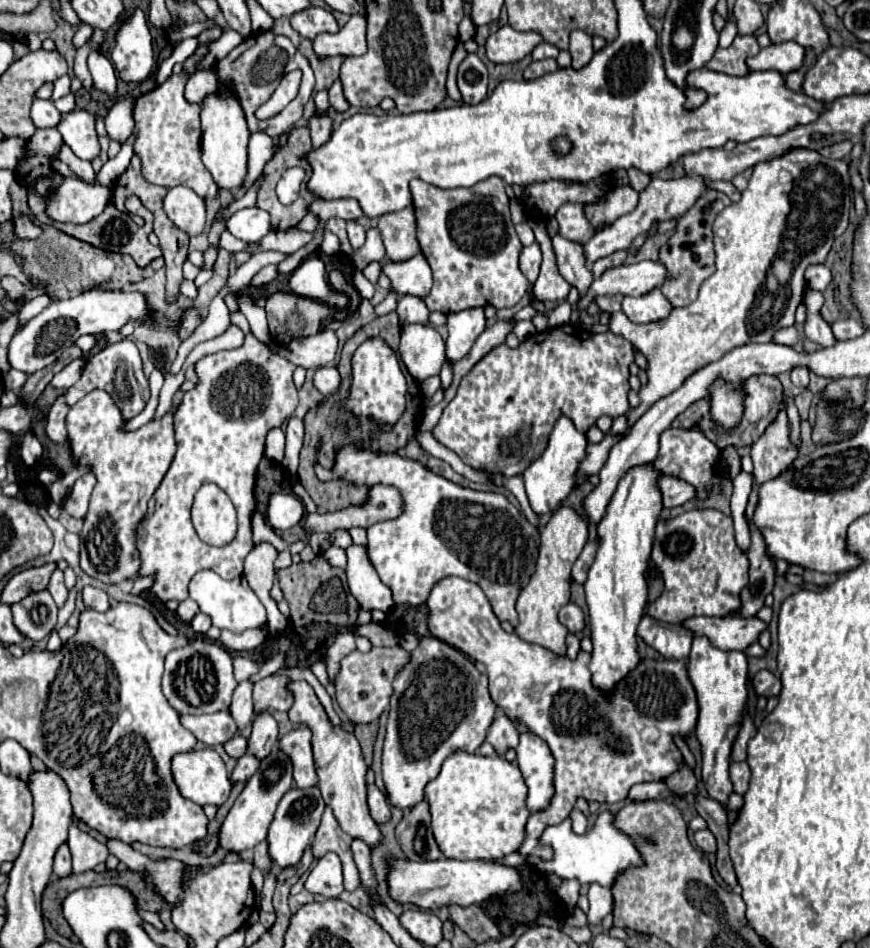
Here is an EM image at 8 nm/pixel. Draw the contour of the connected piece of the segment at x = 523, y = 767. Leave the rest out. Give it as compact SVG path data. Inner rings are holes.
M521 734L521 742L517 746L517 766L529 786L527 808L531 812L539 812L539 808L547 808L551 804L551 792L555 792L555 758L547 748L547 742L535 734Z

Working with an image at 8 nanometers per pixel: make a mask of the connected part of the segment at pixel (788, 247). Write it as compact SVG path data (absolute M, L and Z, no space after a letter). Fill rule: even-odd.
M791 148L783 156L775 156L771 160L759 162L753 166L753 174L749 178L747 190L741 192L741 200L737 204L727 206L713 224L715 234L715 272L709 276L699 296L687 308L673 308L673 312L659 322L635 324L623 312L613 312L609 316L609 330L617 336L629 340L647 360L649 360L649 382L641 388L641 404L635 410L627 412L629 422L633 424L647 408L651 408L659 398L677 390L695 370L707 366L709 362L721 360L729 350L747 342L771 342L773 334L779 328L791 326L795 322L795 308L803 300L805 278L803 272L809 264L823 262L831 250L831 244L837 236L841 236L849 224L849 208L851 208L851 176L847 160L823 158L815 150L807 148ZM777 258L785 258L791 262L791 274L785 282L781 282L773 274L773 264Z

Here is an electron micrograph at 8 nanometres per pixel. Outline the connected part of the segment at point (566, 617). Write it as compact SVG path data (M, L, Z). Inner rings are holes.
M569 602L567 606L561 608L559 620L561 620L561 622L569 628L569 632L573 632L573 634L585 630L585 614L583 614L583 610L581 610L577 604L573 604L573 602Z

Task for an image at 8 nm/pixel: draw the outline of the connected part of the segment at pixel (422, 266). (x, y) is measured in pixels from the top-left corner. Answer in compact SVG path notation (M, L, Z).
M421 252L415 254L411 260L403 260L399 264L395 264L393 260L385 260L383 274L389 276L391 288L399 294L413 294L423 298L433 286L431 268Z

